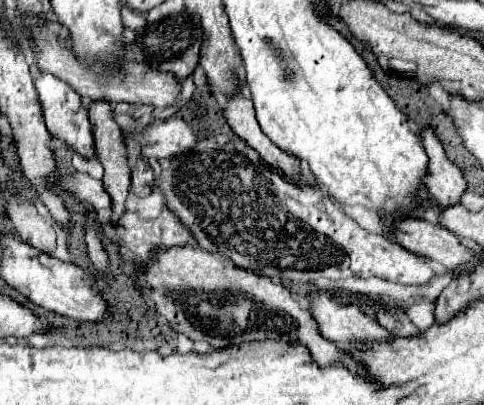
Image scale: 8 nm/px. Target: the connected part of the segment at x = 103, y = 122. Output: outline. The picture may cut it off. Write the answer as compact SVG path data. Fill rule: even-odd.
M94 102L94 106L90 106L90 126L92 126L92 136L94 136L94 148L96 148L96 158L100 160L100 164L104 166L104 190L110 194L112 198L112 206L110 206L110 224L118 224L118 220L122 218L122 214L126 212L126 196L130 190L130 168L126 162L126 146L124 146L124 138L122 138L122 130L120 126L114 122L112 112L108 102Z

